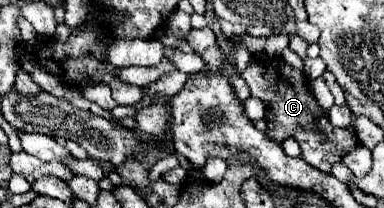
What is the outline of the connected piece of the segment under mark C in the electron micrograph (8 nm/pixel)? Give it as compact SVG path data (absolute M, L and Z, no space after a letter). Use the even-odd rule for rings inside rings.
M250 58L242 78L250 88L250 94L266 104L264 120L268 124L268 138L280 144L292 136L302 148L302 158L320 172L330 172L332 164L340 162L346 152L360 146L354 126L334 128L328 118L328 110L320 108L310 92L304 72L292 68L282 58Z

